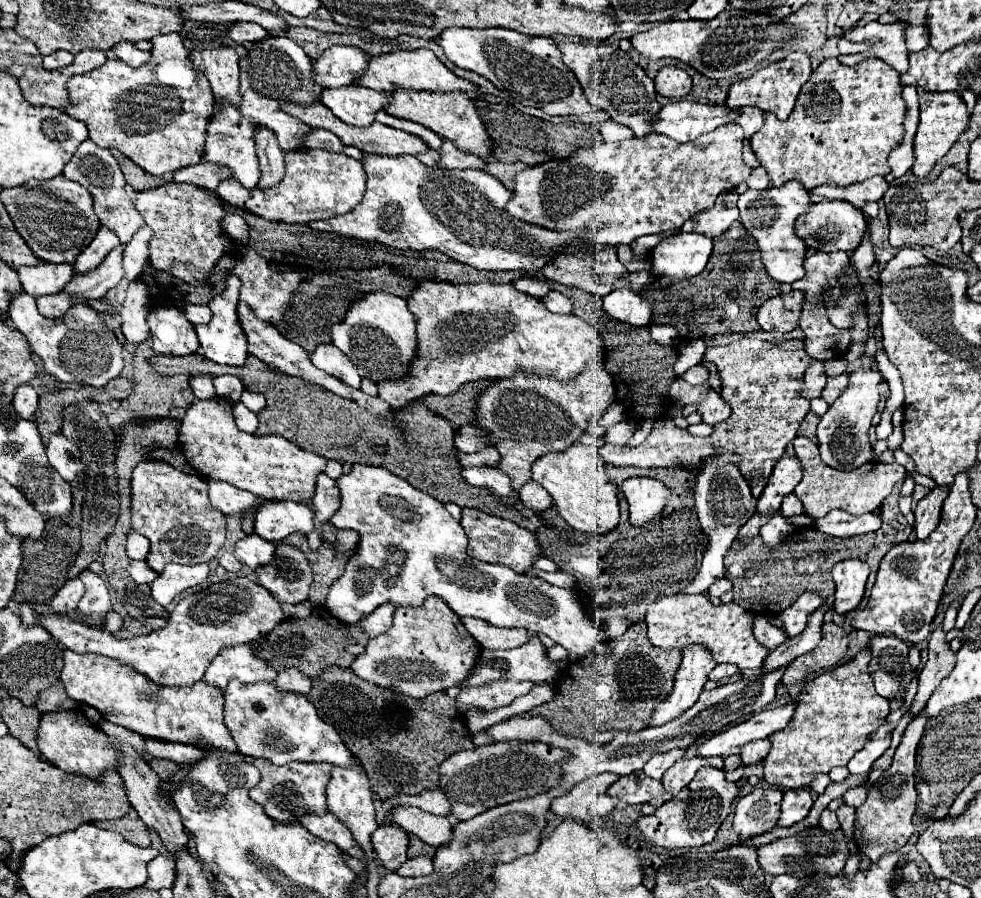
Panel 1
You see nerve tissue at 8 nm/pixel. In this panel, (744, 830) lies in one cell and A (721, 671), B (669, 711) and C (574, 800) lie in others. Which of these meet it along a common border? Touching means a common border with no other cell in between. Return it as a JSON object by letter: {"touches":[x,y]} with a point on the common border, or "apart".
{"A":"apart","B":"apart","C":"apart"}

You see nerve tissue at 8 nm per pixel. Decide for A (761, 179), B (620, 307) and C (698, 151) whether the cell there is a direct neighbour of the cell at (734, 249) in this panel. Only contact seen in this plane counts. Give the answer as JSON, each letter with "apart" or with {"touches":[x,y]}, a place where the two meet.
{"A":"apart","B":{"touches":[651,305]},"C":"apart"}

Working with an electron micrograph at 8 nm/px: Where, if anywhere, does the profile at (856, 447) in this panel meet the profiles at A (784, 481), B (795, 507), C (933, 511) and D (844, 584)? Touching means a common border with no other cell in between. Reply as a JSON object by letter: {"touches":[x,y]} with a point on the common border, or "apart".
{"A":"apart","B":"apart","C":"apart","D":"apart"}

